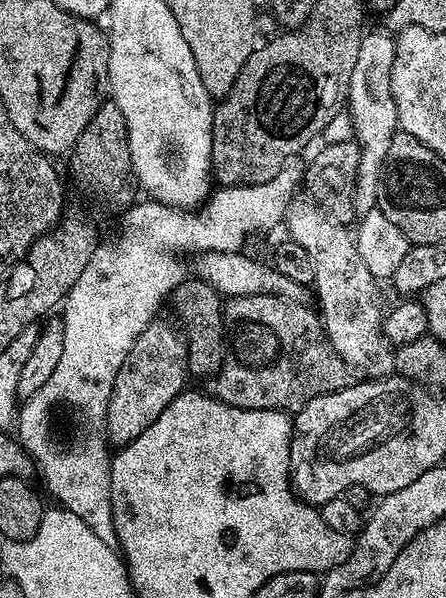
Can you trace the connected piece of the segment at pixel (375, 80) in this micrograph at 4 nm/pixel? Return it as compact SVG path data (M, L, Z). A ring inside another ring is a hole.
M366 32L361 38L359 60L351 75L351 87L347 113L353 116L353 129L357 146L361 148L361 162L357 172L357 184L353 186L353 207L358 214L375 208L381 187L381 166L387 159L387 147L399 132L397 108L391 91L391 67L395 63L395 41L388 32ZM389 36L389 37L388 37Z

